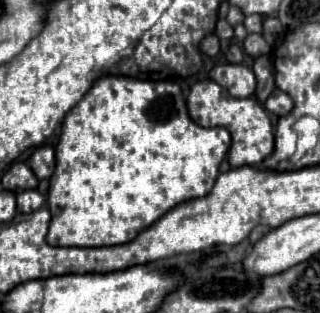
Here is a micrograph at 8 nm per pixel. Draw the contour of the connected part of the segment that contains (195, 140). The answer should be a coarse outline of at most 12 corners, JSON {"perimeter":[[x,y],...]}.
{"perimeter":[[99,78],[67,112],[51,246],[131,242],[231,146],[177,82]]}

